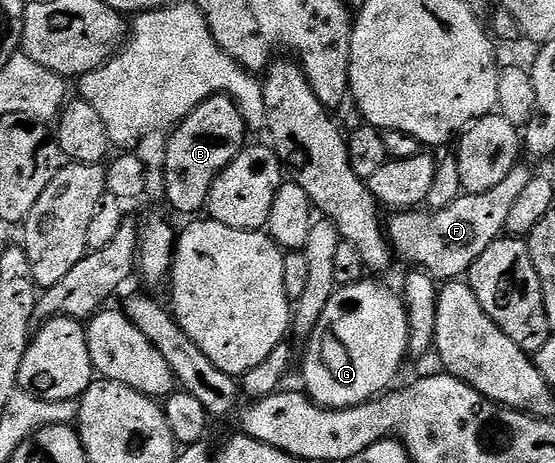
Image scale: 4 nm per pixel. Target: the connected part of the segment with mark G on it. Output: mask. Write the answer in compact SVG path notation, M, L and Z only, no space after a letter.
M364 281L354 283L348 287L340 287L333 293L333 297L329 297L329 305L325 305L325 309L321 313L321 321L317 325L317 329L312 333L310 339L306 340L305 347L307 352L301 355L301 363L303 359L303 383L306 394L310 395L314 403L318 403L320 407L356 407L367 400L376 398L380 393L386 392L392 386L391 383L395 379L395 374L399 371L399 366L403 363L403 358L408 358L407 342L409 341L409 321L407 320L407 311L404 302L398 294L395 295L383 283L370 283Z

